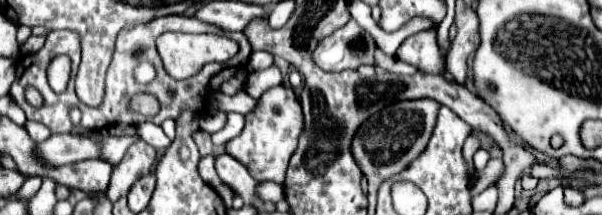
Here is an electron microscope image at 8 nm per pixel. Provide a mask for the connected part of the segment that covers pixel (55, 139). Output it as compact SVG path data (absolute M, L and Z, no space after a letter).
M52 135L50 139L38 143L38 153L46 157L46 163L60 167L66 163L102 159L102 145L78 135Z

